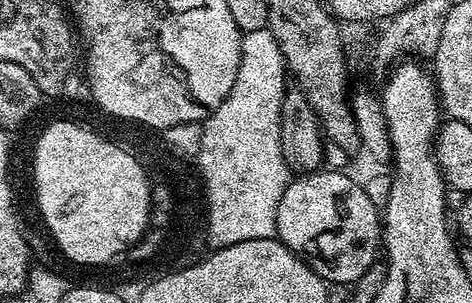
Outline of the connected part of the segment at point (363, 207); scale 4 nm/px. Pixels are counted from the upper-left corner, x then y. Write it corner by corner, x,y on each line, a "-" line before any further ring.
320,169
310,175
292,178
277,205
275,234
289,250
301,256
328,284
354,285
377,260
381,251
381,211
365,195
365,189
354,184
342,170

